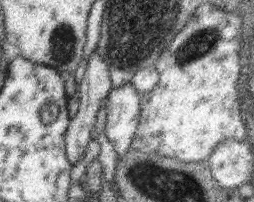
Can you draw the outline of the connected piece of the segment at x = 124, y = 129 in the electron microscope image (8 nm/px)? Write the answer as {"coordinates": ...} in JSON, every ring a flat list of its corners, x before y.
{"coordinates":[[129,81,121,88,111,88,106,97,103,107,106,109,105,134,112,142,119,158,127,152,137,132,141,115,141,93,135,89,135,86]]}

